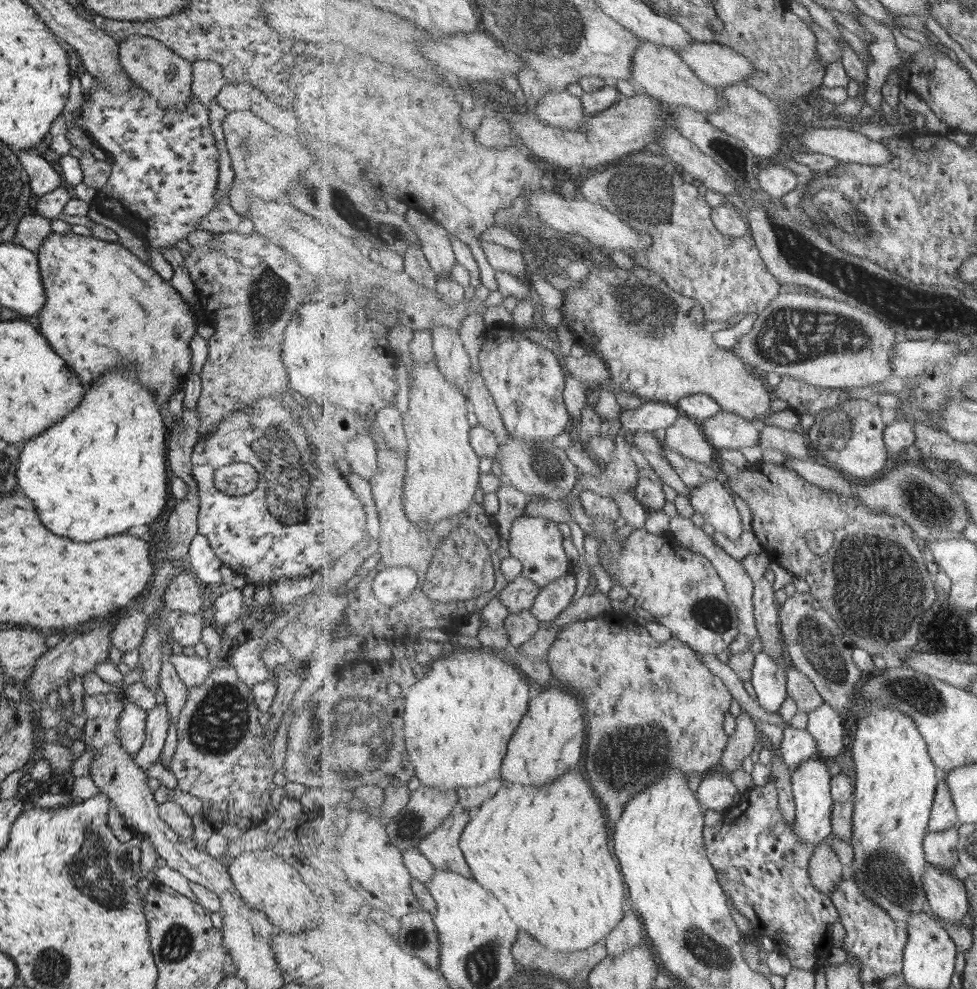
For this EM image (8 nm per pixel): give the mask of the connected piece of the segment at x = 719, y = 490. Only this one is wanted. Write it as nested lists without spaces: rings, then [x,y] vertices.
[[[723,479],[709,480],[692,492],[694,511],[729,540],[738,541],[743,534],[743,522],[728,484]]]

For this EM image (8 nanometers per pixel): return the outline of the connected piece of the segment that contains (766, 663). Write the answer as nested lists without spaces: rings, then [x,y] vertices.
[[[763,649],[756,656],[752,674],[752,687],[757,702],[767,712],[775,712],[781,708],[788,695],[786,666],[781,666],[767,651]]]

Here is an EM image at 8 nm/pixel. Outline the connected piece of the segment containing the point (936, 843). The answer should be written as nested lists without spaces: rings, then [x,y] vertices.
[[[959,826],[939,831],[928,832],[924,840],[926,858],[934,868],[947,869],[954,874],[953,867],[960,863],[958,846],[960,844]]]

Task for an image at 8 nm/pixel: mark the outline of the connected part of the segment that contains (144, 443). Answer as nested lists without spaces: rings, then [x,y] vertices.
[[[123,368],[123,372],[119,370],[109,370],[107,374],[103,374],[97,382],[93,382],[93,386],[89,386],[83,393],[83,398],[79,402],[77,408],[73,408],[69,414],[65,414],[57,424],[49,426],[49,430],[45,430],[43,434],[37,434],[33,436],[31,440],[27,440],[21,445],[19,452],[17,470],[15,470],[15,476],[17,478],[17,488],[23,490],[21,494],[25,494],[27,498],[31,498],[37,514],[39,514],[39,520],[41,524],[57,534],[57,536],[65,536],[65,538],[71,538],[71,540],[77,540],[77,542],[89,542],[89,540],[97,540],[97,538],[105,538],[111,536],[111,534],[127,533],[127,530],[131,526],[143,526],[149,524],[165,506],[165,496],[167,496],[167,488],[170,475],[167,469],[167,441],[165,439],[165,426],[163,426],[163,420],[161,414],[159,414],[159,406],[155,395],[149,394],[150,390],[143,388],[133,370],[131,368]]]

